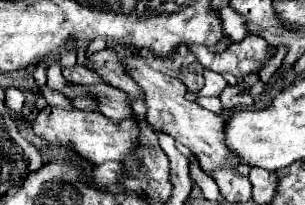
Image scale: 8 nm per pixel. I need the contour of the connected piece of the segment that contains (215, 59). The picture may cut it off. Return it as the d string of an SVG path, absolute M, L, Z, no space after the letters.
M248 34L242 42L236 42L234 46L228 46L220 54L208 52L204 46L188 46L194 54L196 60L218 74L234 74L238 80L242 80L248 74L260 72L266 62L270 62L276 56L276 48L272 48L262 36Z

